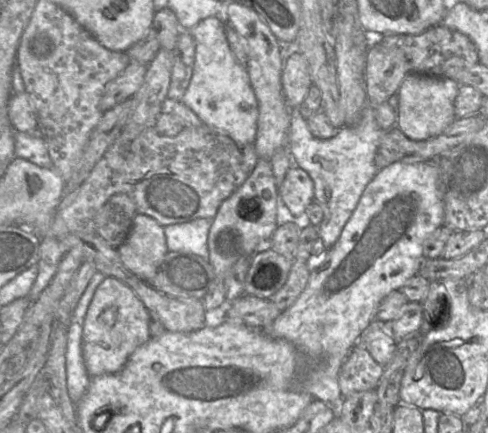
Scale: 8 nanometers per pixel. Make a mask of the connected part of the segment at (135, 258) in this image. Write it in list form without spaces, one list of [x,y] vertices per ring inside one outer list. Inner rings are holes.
[[[138,212],[128,237],[116,250],[122,264],[147,283],[169,252],[163,227],[153,218]]]

